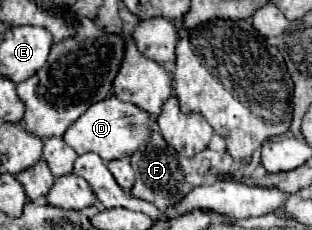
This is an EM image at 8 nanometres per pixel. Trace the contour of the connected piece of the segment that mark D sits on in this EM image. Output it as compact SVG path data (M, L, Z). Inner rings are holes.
M114 94L102 102L92 104L64 134L64 140L68 146L76 150L76 154L96 152L102 160L110 162L122 156L132 156L138 148L142 148L146 142L150 142L152 134L152 116L146 114L146 110L122 102Z

